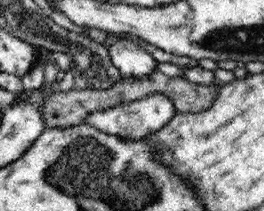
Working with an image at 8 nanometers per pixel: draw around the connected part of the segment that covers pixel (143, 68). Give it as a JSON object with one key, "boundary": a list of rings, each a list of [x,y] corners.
{"boundary":[[[119,40],[108,47],[113,65],[125,78],[142,78],[153,73],[158,61],[145,48],[129,40]]]}

